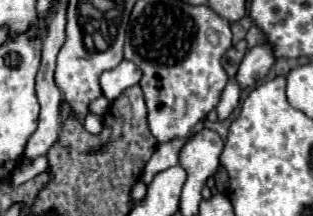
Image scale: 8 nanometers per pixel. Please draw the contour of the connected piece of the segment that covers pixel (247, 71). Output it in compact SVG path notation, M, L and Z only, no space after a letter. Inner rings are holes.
M263 42L255 48L251 48L241 66L239 66L239 72L237 72L237 82L241 84L241 88L247 88L247 86L253 86L257 80L261 80L261 76L265 78L267 72L271 70L271 66L275 64L275 54L273 54L273 44L271 42Z

